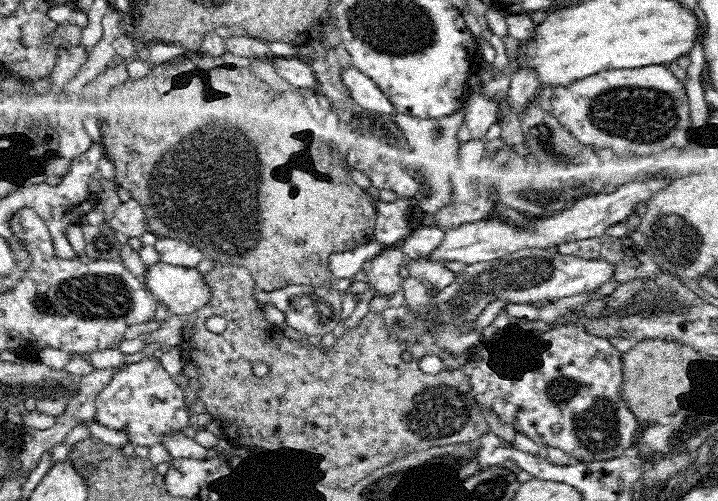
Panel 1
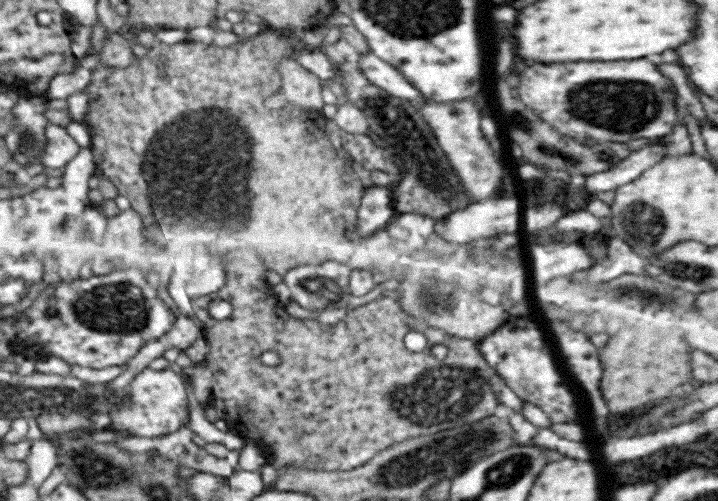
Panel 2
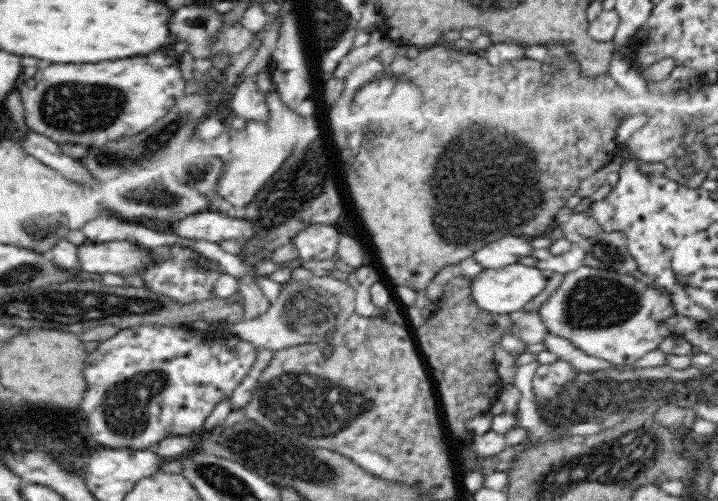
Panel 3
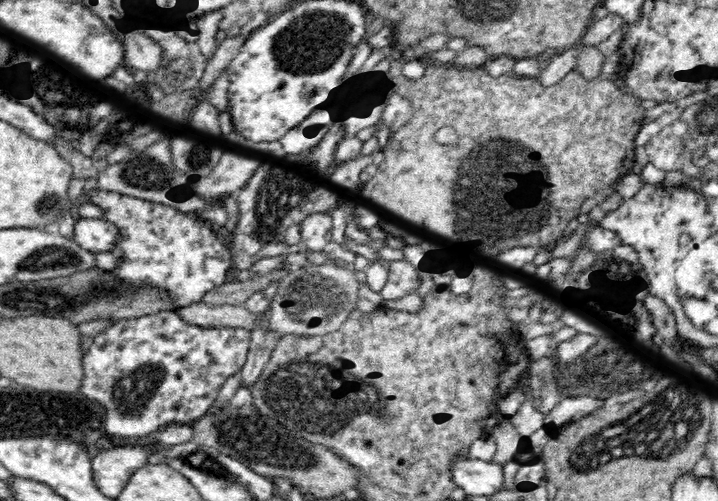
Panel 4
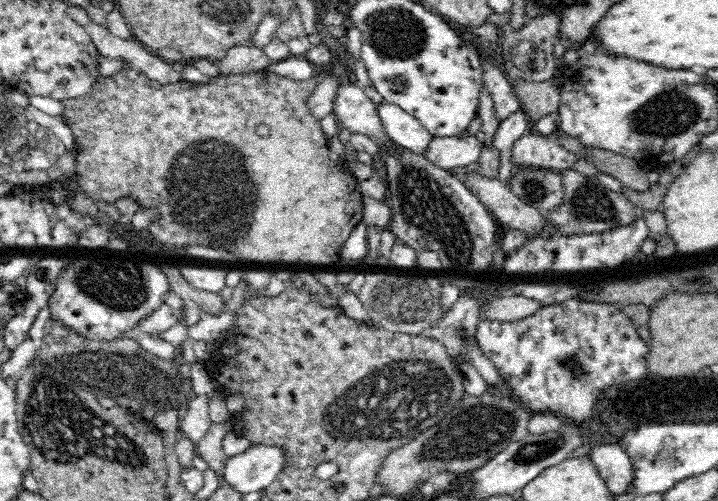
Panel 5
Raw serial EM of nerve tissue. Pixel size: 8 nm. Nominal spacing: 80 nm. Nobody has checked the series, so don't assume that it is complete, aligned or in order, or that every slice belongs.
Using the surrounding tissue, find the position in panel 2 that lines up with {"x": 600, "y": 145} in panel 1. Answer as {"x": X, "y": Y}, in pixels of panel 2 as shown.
{"x": 575, "y": 137}

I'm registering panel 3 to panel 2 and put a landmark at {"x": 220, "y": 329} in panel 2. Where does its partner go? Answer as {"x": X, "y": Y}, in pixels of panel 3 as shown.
{"x": 489, "y": 347}

